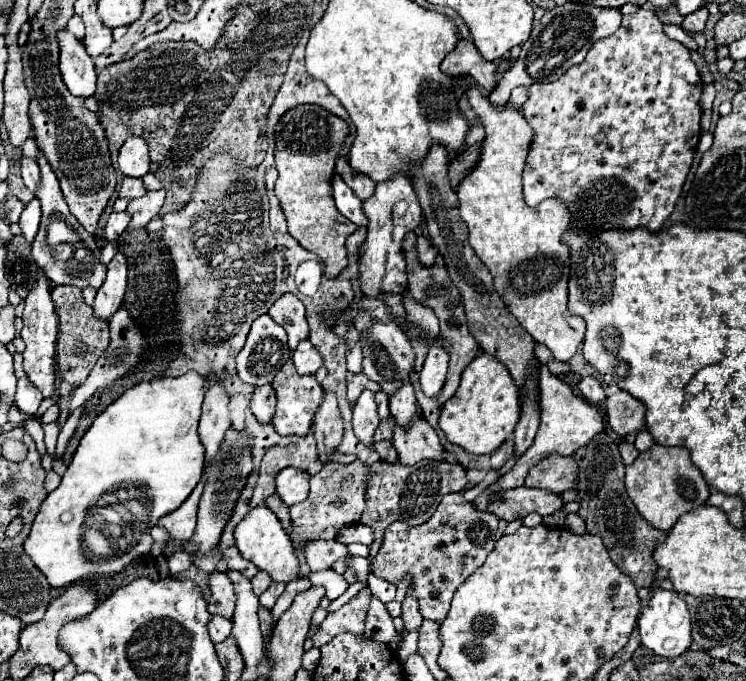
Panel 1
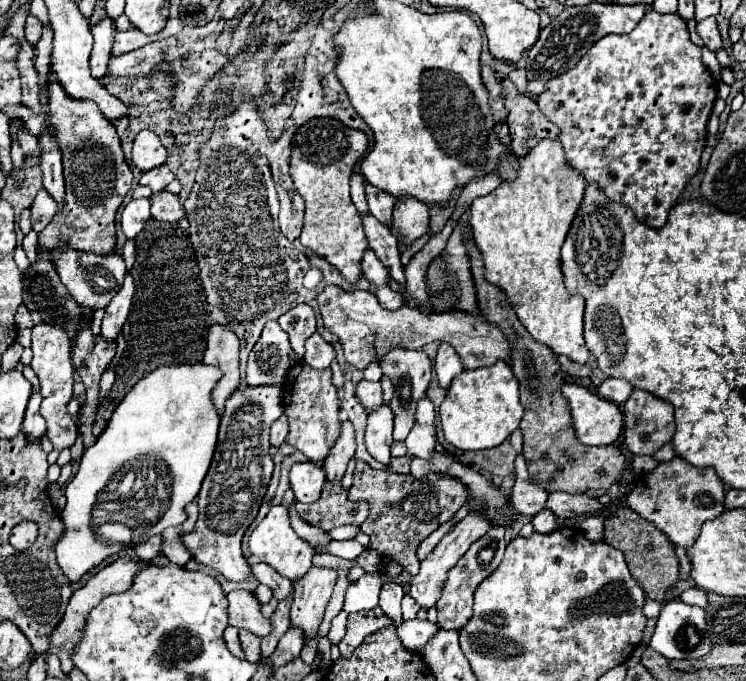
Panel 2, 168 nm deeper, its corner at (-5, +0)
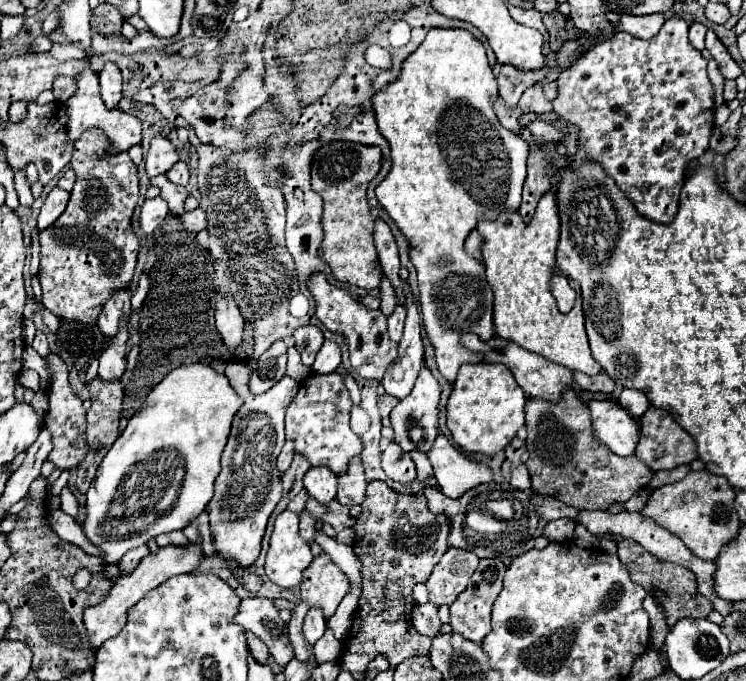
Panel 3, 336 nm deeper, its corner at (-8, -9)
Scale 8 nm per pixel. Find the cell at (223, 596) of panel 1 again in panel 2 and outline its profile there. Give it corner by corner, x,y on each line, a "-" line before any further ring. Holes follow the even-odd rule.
230,591
228,595
228,625
248,629
250,633
264,637
270,633
270,621
262,617
260,603
248,591

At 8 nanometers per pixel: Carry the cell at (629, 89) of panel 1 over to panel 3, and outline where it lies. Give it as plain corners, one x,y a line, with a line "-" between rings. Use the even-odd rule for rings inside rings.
673,16
669,18
665,24
663,24
663,30
651,38
651,40
639,40
639,38
633,38
631,34
627,32
617,32
615,38
611,40
603,40
599,44
595,44
583,58
579,58
571,68
563,70
557,84
559,84
559,98
553,100
553,108
555,112
565,118
569,124
575,124
579,126
579,142
581,142
581,150
587,152
587,158
591,160
597,160
603,164
603,168
607,170
607,174
611,174
617,182
617,186
633,200
635,208
639,210
641,216
653,220
653,222
661,222
661,224
667,224
675,218
677,214
677,204
679,204
679,194
681,194
681,188
683,188
683,182
685,182
685,172
689,168
689,164
699,158
707,146
709,146
709,136
711,136
711,82
707,78
707,60
701,56
699,50
695,50
687,38
687,32
689,32
689,24
681,18
681,16

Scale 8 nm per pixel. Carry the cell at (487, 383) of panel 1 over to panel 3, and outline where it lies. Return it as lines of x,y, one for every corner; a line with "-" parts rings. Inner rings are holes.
463,364
459,368
459,374
453,382
453,392
447,402
447,428
453,434
453,440
461,446
461,450
469,454
487,454
493,456
499,450
503,450
517,434
517,430
525,424
525,394
515,382
511,370
503,364

